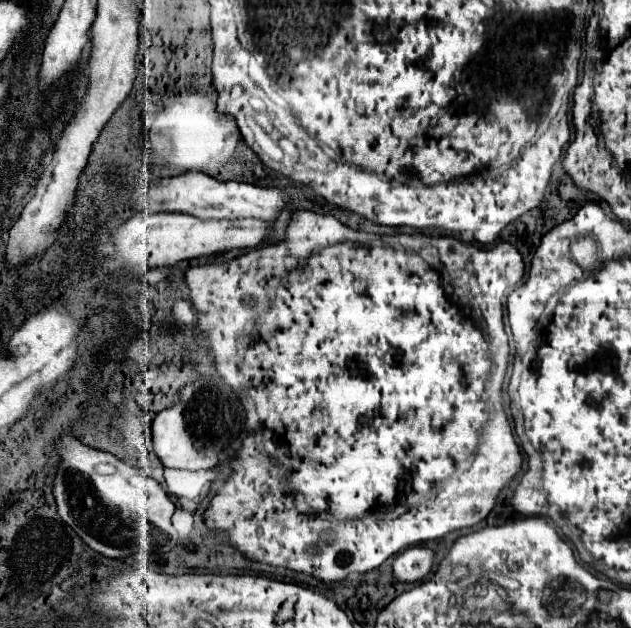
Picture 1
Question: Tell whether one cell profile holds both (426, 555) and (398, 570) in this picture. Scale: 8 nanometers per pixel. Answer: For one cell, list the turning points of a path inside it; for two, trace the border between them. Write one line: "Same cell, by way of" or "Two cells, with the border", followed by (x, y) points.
Same cell, by way of (399, 562)

